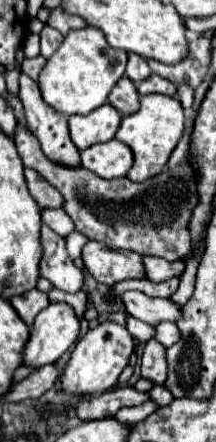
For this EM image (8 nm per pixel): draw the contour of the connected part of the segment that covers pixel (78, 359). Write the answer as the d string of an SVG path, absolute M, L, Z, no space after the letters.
M114 322L98 324L76 342L70 360L66 362L64 372L60 376L62 390L66 394L96 394L96 392L102 394L110 390L116 384L120 372L126 368L130 354L132 354L132 336L126 330L126 326Z

